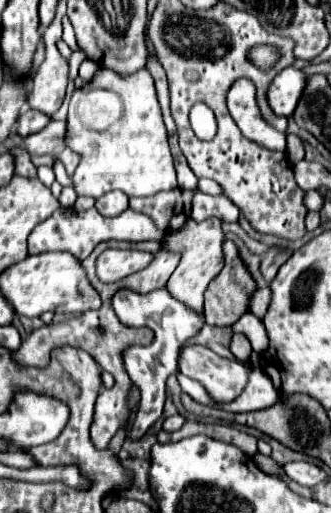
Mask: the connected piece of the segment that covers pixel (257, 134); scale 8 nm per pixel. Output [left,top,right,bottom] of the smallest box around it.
[227,77,286,151]

